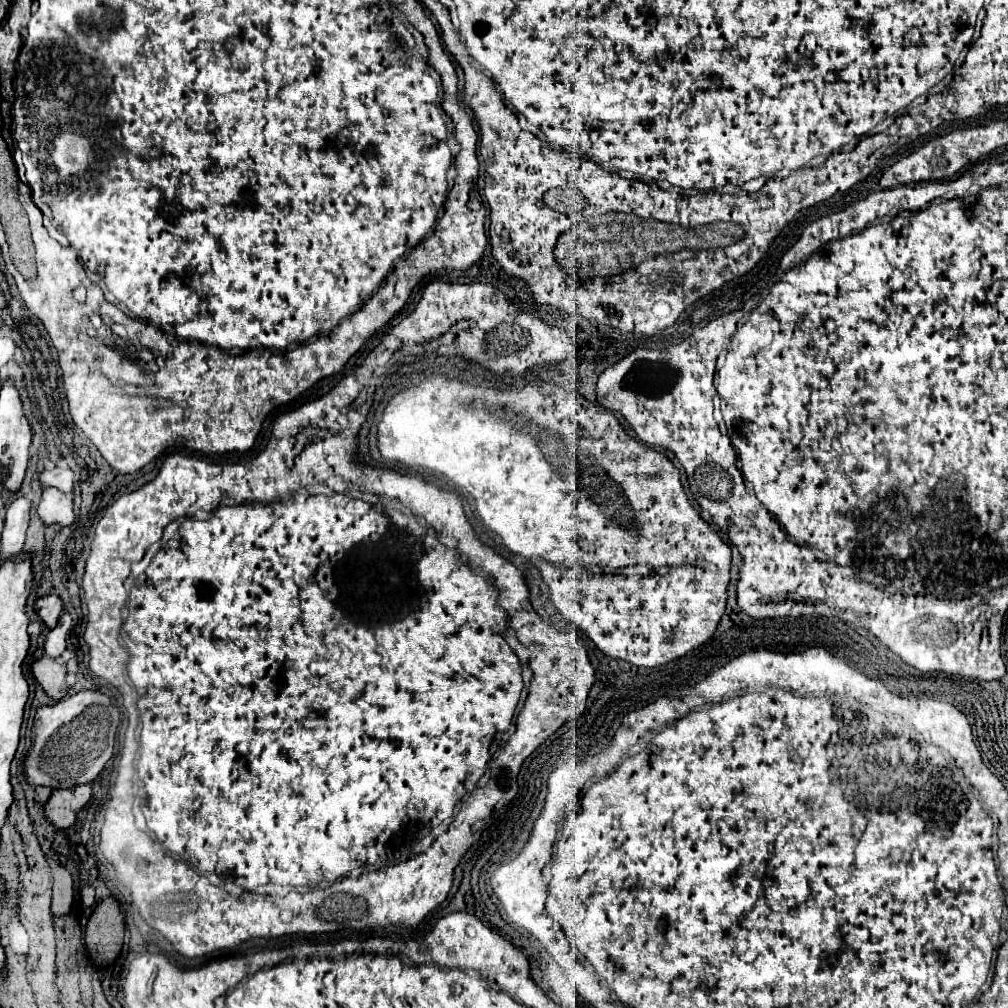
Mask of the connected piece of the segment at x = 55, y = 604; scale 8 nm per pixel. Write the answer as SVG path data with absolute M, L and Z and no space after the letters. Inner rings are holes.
M44 595L36 601L36 609L38 609L38 615L44 619L44 623L52 629L58 625L58 619L64 611L64 603L58 595Z

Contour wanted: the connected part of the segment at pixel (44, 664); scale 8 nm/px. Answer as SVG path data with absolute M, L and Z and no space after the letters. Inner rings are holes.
M44 655L42 659L34 661L32 673L52 699L64 699L68 695L70 687L66 685L66 665L60 659Z

